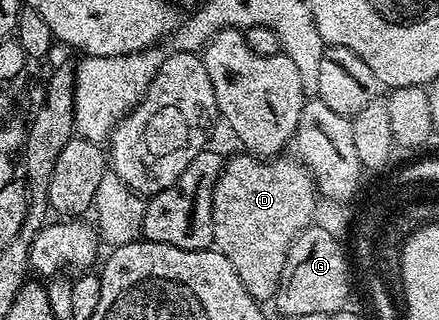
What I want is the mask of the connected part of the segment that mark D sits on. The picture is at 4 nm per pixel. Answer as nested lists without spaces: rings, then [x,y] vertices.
[[[240,152],[226,161],[221,169],[219,180],[213,193],[213,246],[227,260],[231,260],[231,268],[243,280],[243,288],[258,303],[276,299],[277,289],[283,278],[283,264],[287,264],[287,252],[291,252],[291,244],[314,221],[313,213],[319,203],[317,187],[312,174],[304,162],[296,157],[274,156],[258,158],[248,152]]]

